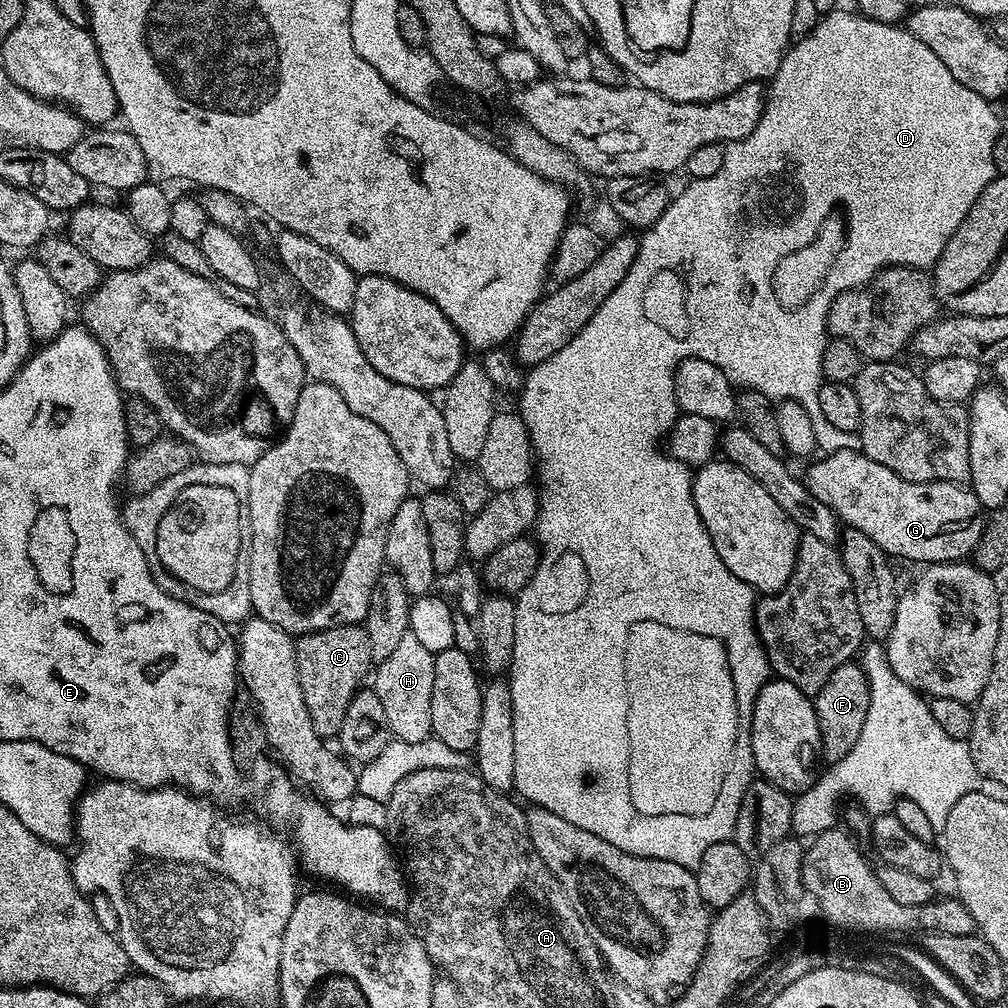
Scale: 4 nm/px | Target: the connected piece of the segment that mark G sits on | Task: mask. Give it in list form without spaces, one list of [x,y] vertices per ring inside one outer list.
[[[855,448],[819,458],[811,461],[808,476],[803,477],[810,494],[826,502],[841,525],[872,539],[887,557],[901,556],[919,566],[931,566],[964,562],[973,555],[983,536],[986,511],[970,487],[945,480],[906,482]]]

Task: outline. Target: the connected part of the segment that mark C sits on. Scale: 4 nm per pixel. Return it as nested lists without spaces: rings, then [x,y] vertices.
[[[343,624],[337,628],[327,628],[321,632],[312,632],[308,636],[299,637],[295,645],[298,682],[302,686],[302,698],[306,702],[306,710],[310,710],[310,722],[314,722],[314,730],[321,738],[339,737],[342,718],[346,718],[346,706],[350,706],[354,694],[360,691],[374,664],[370,654],[368,632],[360,624]]]

